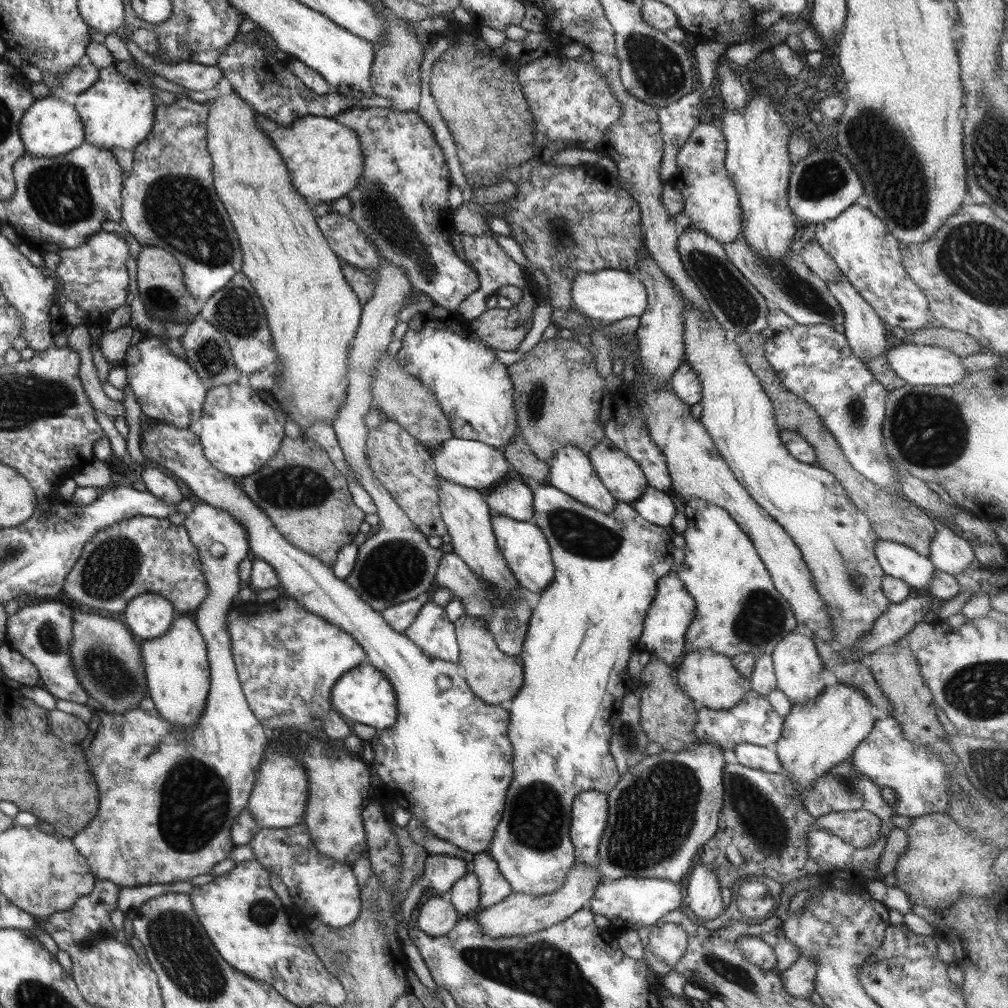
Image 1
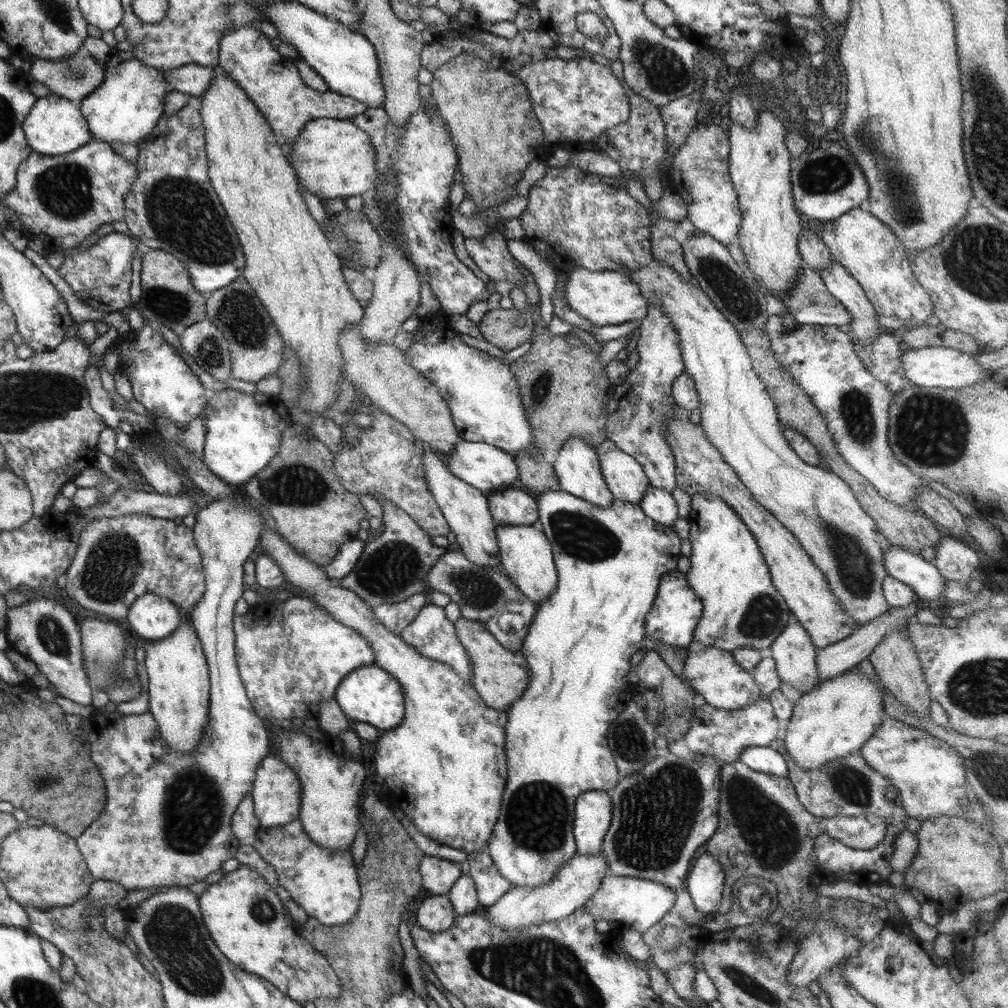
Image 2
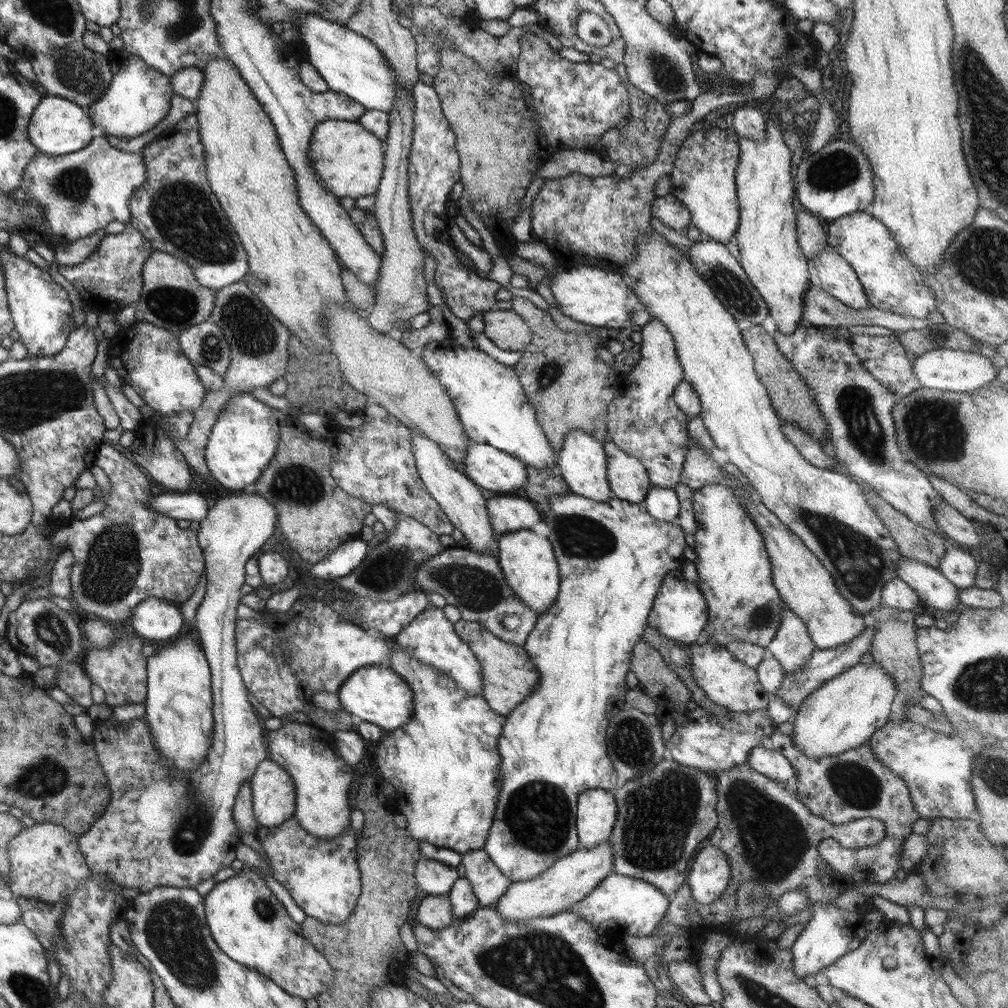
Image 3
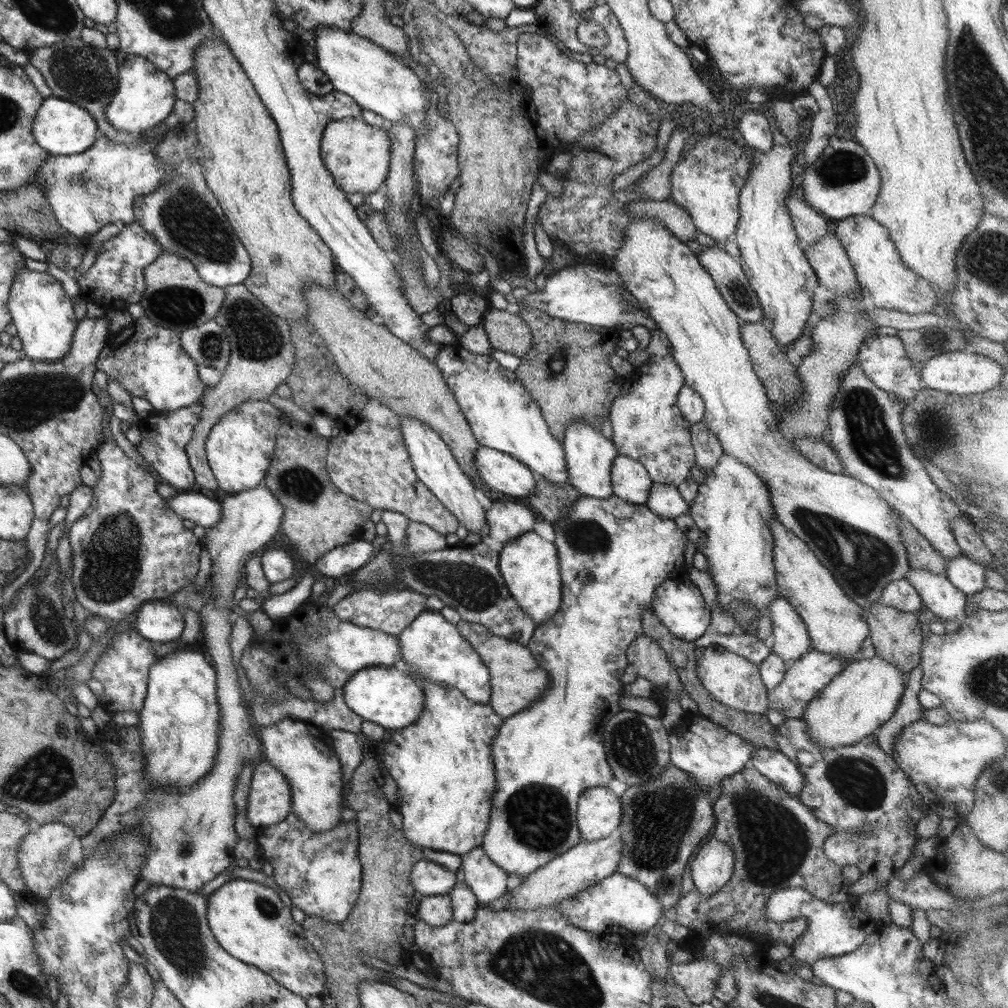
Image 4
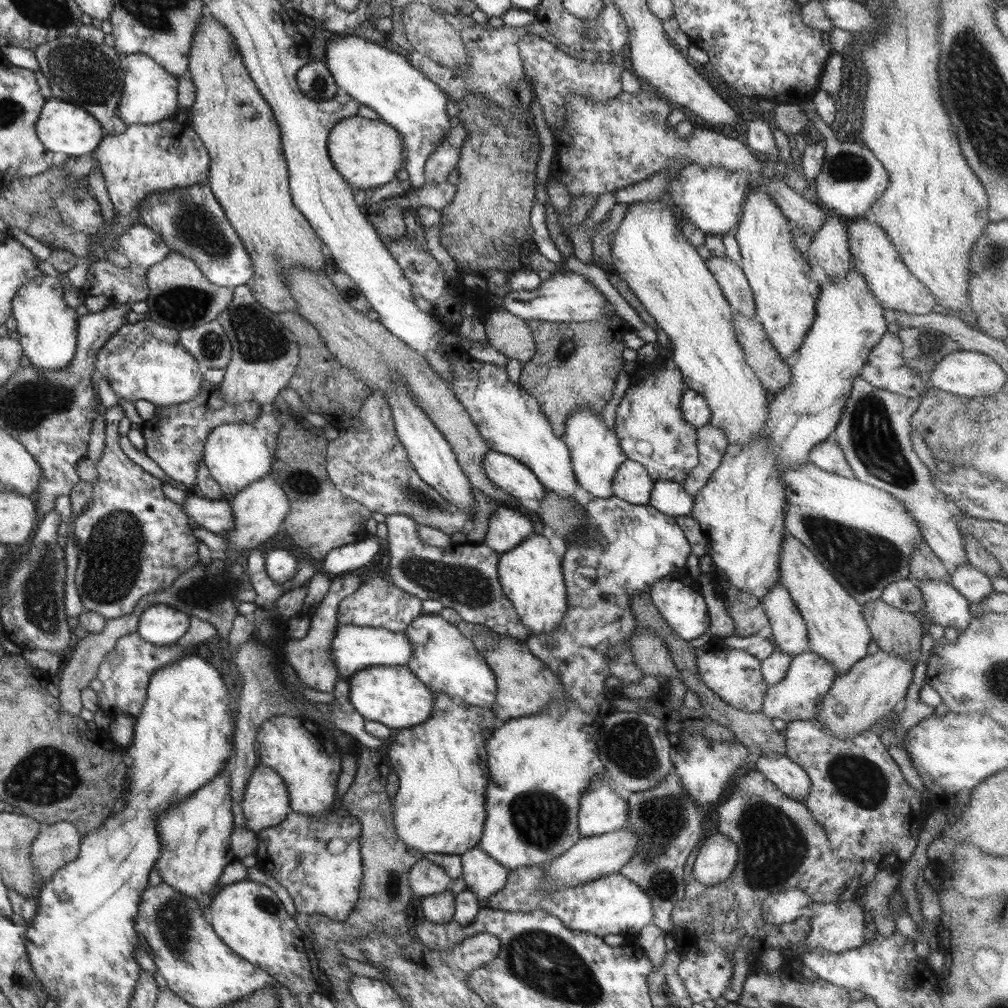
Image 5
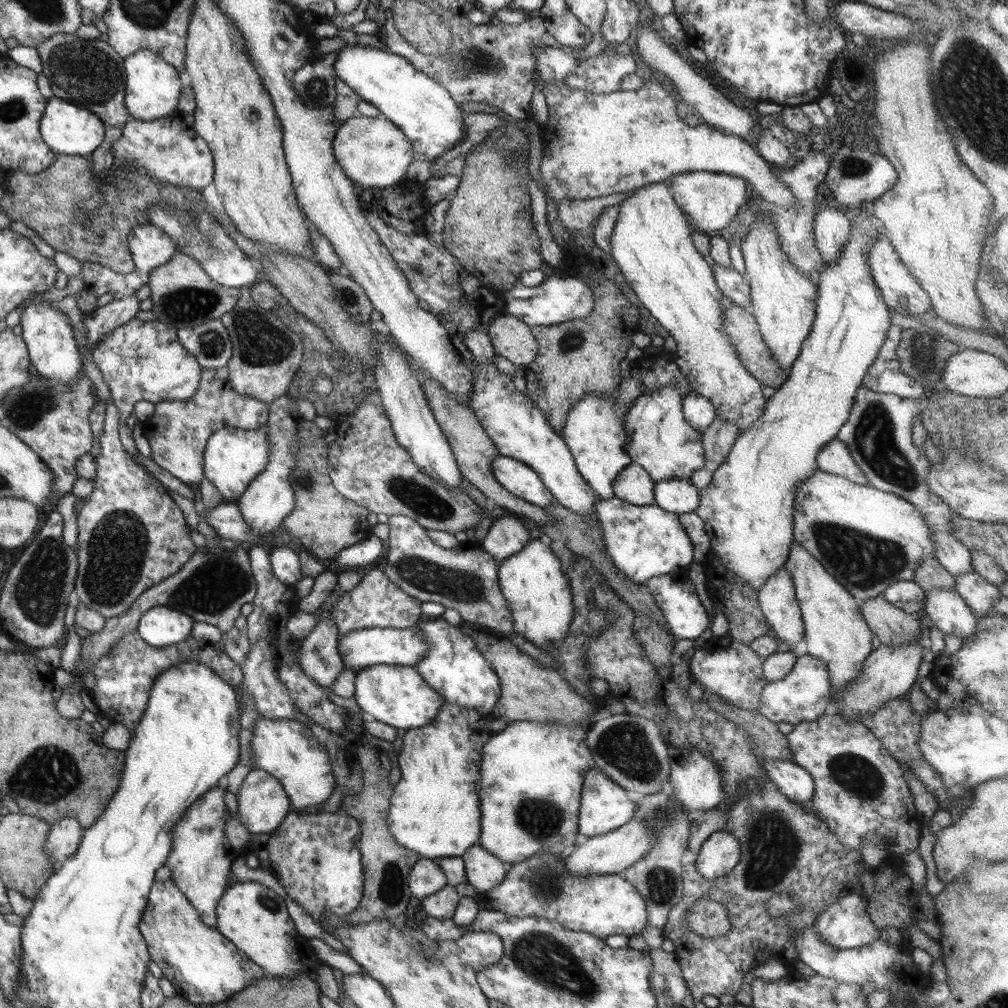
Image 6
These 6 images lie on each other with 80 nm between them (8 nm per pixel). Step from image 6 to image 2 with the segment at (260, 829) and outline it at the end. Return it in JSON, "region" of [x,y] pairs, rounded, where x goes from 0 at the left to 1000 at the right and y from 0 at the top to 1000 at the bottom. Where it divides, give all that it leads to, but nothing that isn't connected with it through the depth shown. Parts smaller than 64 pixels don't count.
{"region":[[[266,749],[259,754],[248,786],[252,807],[259,820],[278,820],[294,814],[298,805],[299,786],[300,781],[295,766],[278,751]]]}

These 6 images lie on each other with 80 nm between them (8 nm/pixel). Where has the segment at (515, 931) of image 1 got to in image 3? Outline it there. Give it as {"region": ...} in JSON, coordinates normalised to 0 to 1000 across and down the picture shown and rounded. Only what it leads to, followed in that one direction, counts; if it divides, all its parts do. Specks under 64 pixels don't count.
{"region":[[[599,835],[589,841],[573,841],[552,853],[542,866],[528,873],[509,875],[490,897],[492,905],[501,911],[502,915],[509,915],[509,913],[525,913],[535,909],[552,909],[566,903],[599,874],[600,870],[609,866],[606,839],[603,835]]]}

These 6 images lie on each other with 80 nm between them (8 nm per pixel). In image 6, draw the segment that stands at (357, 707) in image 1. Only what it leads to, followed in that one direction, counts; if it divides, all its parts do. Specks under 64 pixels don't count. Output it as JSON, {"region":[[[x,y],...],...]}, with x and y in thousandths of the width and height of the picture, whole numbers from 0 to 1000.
{"region":[[[373,660],[353,667],[350,690],[361,708],[393,722],[410,723],[427,718],[439,699],[439,691],[429,685],[409,662]]]}

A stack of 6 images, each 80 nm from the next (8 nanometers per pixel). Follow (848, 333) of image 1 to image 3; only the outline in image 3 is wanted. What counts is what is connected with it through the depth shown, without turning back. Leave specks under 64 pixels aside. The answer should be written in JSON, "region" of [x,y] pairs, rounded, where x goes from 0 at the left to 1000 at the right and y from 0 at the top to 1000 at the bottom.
{"region":[[[818,244],[806,258],[812,270],[813,284],[839,304],[847,308],[859,308],[863,305],[848,268],[839,260],[828,246]]]}

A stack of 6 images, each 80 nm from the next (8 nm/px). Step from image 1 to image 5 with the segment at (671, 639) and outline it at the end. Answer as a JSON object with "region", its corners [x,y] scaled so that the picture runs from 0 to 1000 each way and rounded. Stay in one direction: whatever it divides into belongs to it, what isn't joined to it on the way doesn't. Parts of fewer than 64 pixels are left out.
{"region":[[[673,571],[657,573],[647,579],[644,591],[647,598],[655,606],[657,613],[663,618],[663,621],[679,635],[688,635],[688,633],[692,633],[692,631],[702,627],[703,607],[691,577],[688,576],[686,581],[681,581]]]}

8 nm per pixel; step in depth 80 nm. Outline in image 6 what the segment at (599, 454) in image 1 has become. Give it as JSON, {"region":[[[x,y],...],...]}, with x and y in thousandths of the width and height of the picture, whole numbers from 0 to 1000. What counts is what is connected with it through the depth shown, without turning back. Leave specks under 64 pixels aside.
{"region":[[[627,459],[613,469],[608,480],[608,487],[610,492],[619,498],[631,502],[643,502],[650,500],[649,481],[650,478],[643,467]]]}

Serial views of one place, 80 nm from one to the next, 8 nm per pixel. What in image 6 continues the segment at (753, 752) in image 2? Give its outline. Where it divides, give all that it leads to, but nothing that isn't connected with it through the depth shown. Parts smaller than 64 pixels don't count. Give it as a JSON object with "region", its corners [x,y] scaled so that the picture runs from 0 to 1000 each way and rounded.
{"region":[[[759,753],[757,756],[761,771],[784,795],[801,798],[807,791],[809,774],[806,769],[788,755]]]}

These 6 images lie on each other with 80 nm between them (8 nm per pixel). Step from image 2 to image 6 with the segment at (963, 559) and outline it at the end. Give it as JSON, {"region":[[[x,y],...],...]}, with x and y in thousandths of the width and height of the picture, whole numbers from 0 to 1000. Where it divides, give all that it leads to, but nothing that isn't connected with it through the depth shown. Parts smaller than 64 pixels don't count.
{"region":[[[966,565],[947,572],[947,586],[970,612],[984,609],[984,600],[997,588]]]}

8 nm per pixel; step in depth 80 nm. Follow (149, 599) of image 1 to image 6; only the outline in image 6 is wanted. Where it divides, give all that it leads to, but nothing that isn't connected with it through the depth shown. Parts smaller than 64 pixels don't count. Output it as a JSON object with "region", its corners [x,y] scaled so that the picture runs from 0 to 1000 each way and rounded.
{"region":[[[164,601],[151,602],[138,615],[136,626],[152,642],[169,642],[188,634],[194,615]]]}

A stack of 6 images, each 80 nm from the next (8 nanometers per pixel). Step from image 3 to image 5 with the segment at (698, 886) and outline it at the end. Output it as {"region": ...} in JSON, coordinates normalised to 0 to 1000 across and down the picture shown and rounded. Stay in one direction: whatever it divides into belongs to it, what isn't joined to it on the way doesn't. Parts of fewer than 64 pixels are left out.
{"region":[[[706,825],[691,843],[687,872],[699,879],[716,877],[728,865],[732,856],[732,840],[718,828]]]}

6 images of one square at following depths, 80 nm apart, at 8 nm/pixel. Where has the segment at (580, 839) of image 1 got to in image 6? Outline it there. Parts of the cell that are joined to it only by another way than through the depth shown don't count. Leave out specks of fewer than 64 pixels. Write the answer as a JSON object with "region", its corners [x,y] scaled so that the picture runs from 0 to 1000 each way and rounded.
{"region":[[[593,760],[584,762],[579,772],[572,816],[572,823],[575,827],[583,831],[603,827],[619,819],[630,810],[631,797],[623,794],[621,784],[603,772]]]}

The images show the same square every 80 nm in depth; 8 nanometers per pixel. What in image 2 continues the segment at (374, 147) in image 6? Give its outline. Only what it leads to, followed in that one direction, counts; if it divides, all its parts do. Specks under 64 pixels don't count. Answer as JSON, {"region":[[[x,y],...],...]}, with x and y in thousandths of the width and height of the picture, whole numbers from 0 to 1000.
{"region":[[[310,119],[288,145],[281,144],[285,158],[295,170],[297,182],[316,196],[342,197],[356,194],[372,186],[374,169],[371,146],[365,133],[347,122],[347,119]]]}

